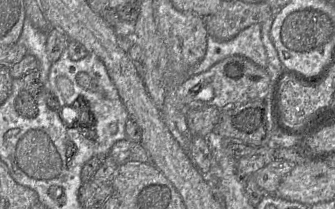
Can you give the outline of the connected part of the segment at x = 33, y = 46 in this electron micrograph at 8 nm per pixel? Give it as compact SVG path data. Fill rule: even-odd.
M25 18L20 37L16 43L23 45L27 54L33 55L39 62L40 79L42 83L41 97L46 101L46 92L49 91L48 76L52 62L46 52L47 32L38 30L29 18Z

